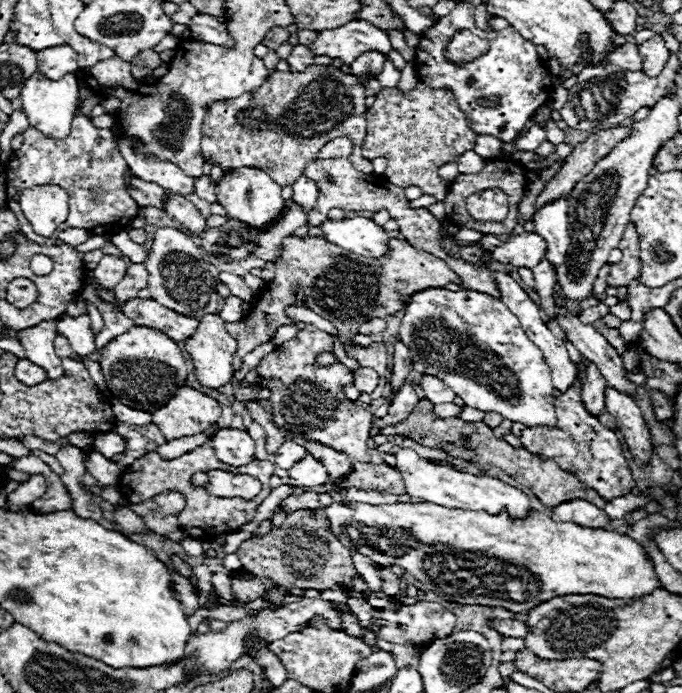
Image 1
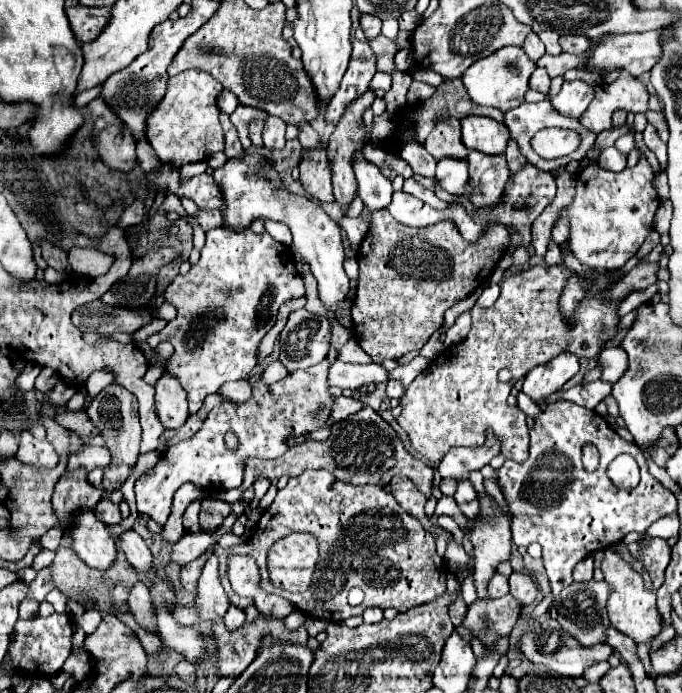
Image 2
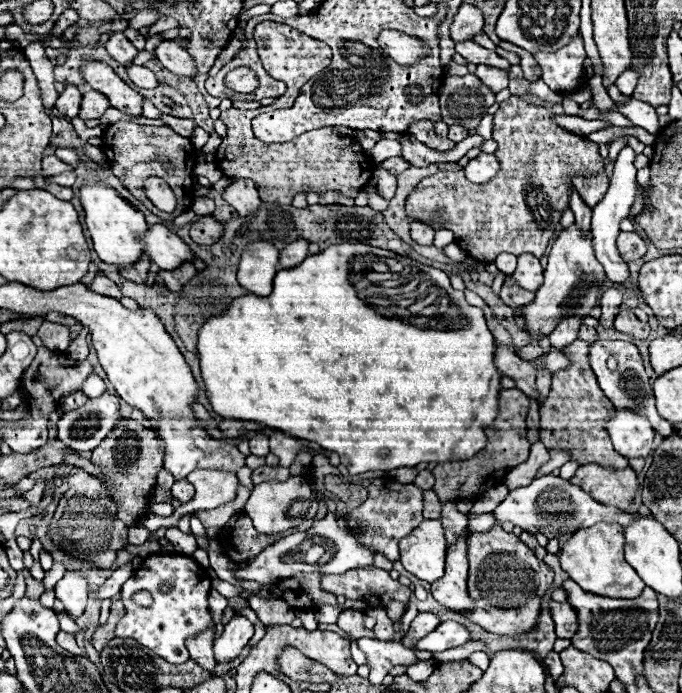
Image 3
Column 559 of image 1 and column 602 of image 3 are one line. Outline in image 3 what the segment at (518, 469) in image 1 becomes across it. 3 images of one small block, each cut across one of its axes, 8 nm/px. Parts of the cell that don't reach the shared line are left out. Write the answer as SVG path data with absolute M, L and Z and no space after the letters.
M582 464L568 482L582 486L596 502L618 508L628 508L638 490L636 472L632 468L614 470L598 464Z

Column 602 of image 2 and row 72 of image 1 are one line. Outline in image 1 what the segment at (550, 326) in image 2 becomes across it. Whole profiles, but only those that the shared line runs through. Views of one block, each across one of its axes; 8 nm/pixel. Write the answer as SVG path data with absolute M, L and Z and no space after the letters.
M308 66L304 72L272 72L270 78L252 92L242 94L234 100L218 100L214 102L202 124L202 156L210 160L214 166L220 166L224 172L254 166L264 170L278 182L280 186L292 186L300 176L306 162L314 160L320 148L330 142L330 138L348 136L354 142L354 152L350 154L350 162L356 170L364 174L372 174L372 162L366 162L360 154L362 136L366 136L366 86L360 84L352 74L344 74L332 66Z

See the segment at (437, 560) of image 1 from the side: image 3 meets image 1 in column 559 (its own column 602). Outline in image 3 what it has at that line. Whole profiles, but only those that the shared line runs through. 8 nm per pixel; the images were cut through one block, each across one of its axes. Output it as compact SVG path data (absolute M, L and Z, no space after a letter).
M600 522L590 528L576 530L560 548L560 566L582 590L590 594L632 600L638 598L644 590L644 582L638 578L636 570L624 560L622 526L614 522Z

